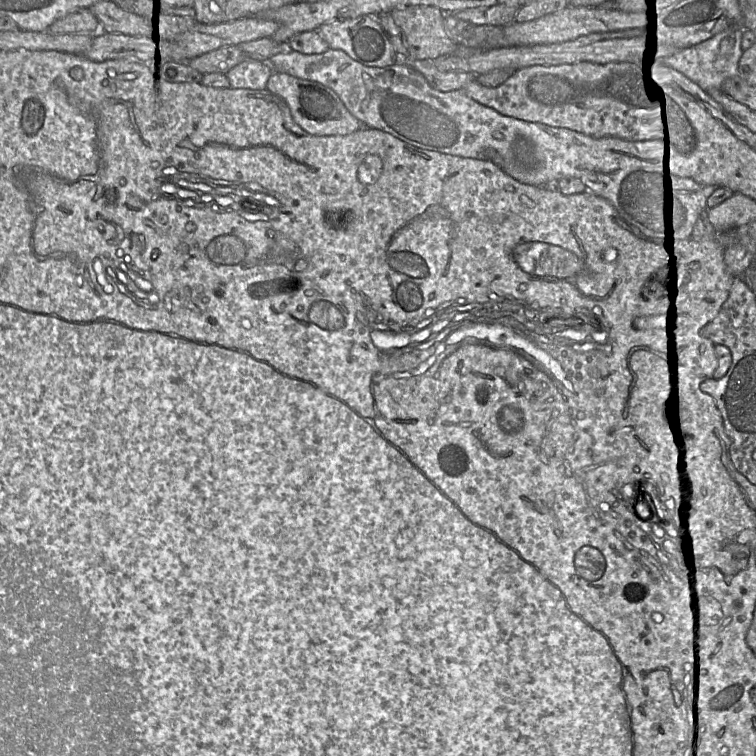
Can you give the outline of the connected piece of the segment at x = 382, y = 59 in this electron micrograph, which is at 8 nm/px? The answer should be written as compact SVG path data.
M365 15L357 18L333 20L322 24L316 31L325 40L329 49L342 50L355 61L370 67L386 67L397 63L393 46L376 20L378 15Z

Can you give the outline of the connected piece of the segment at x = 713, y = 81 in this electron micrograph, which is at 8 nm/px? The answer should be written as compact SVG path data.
M739 25L717 33L697 45L683 48L676 53L669 65L697 83L703 90L721 90L723 82L739 74L738 63L742 49L734 45L729 55L721 55L720 43Z

